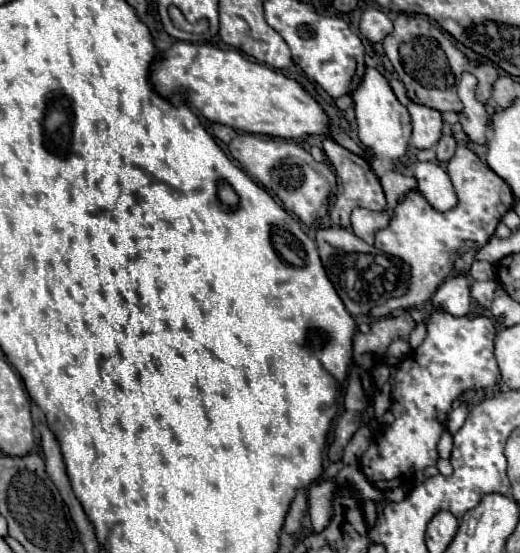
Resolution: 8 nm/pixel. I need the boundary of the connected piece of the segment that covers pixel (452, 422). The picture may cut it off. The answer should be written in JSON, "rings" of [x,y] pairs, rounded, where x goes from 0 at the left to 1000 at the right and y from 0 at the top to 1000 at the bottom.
{"rings":[[[888,727],[883,738],[871,738],[871,741],[860,749],[860,778],[863,778],[867,785],[875,785],[875,781],[890,770],[890,763],[894,763],[900,749],[902,741],[894,727]]]}

